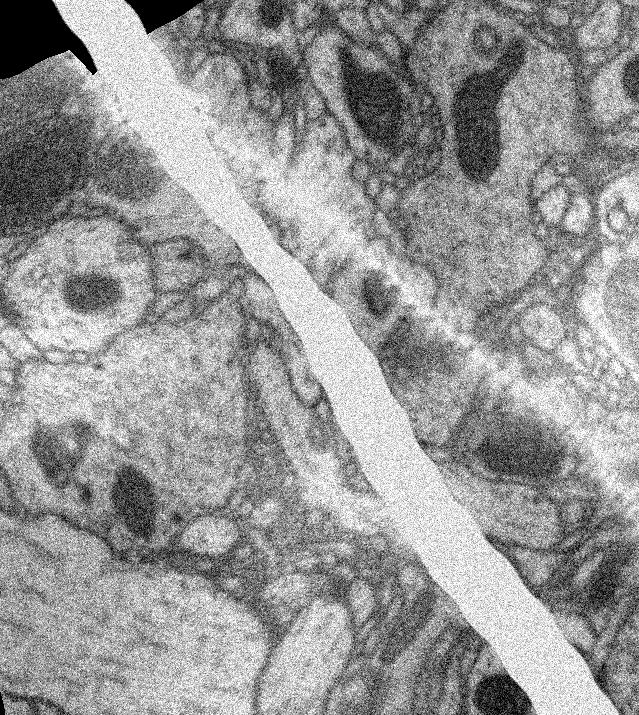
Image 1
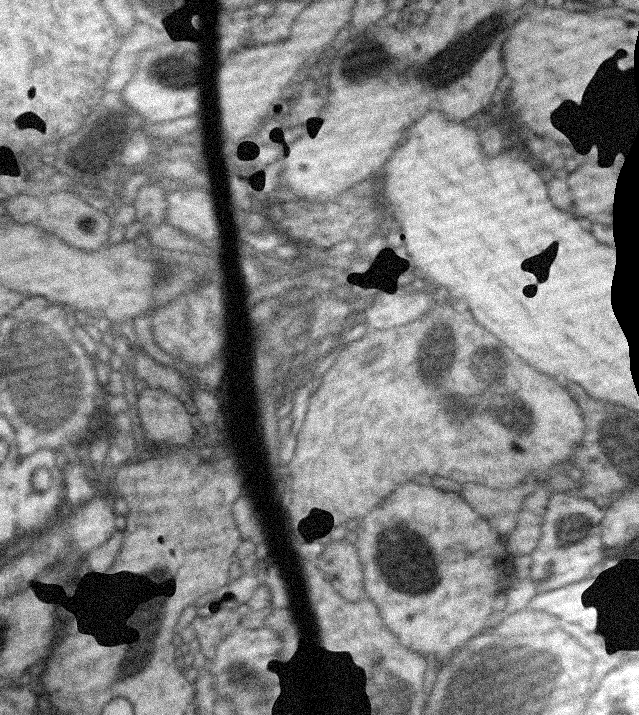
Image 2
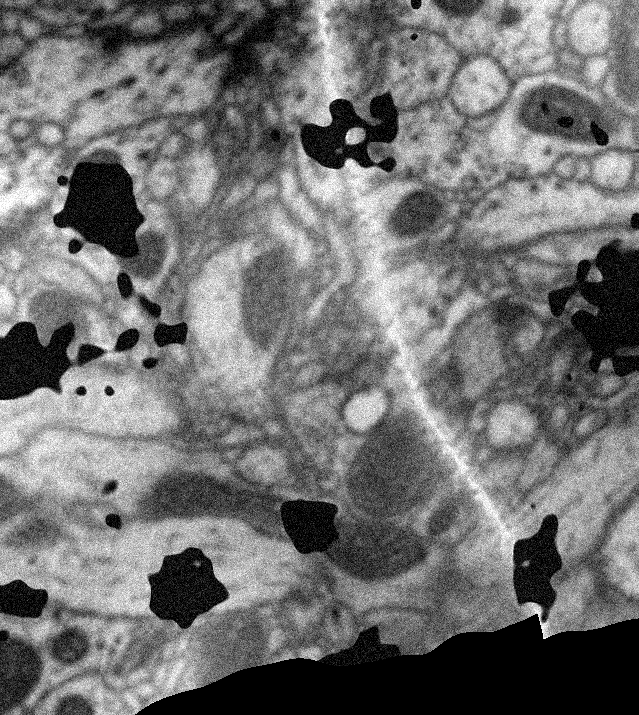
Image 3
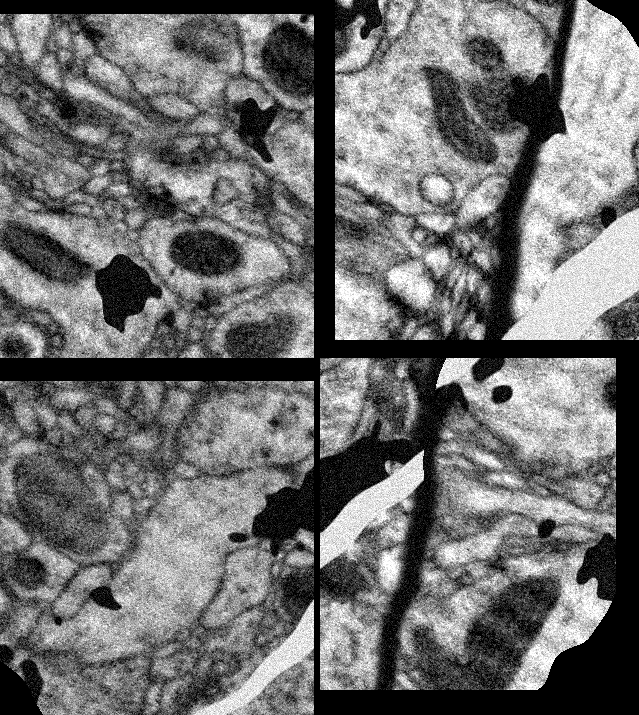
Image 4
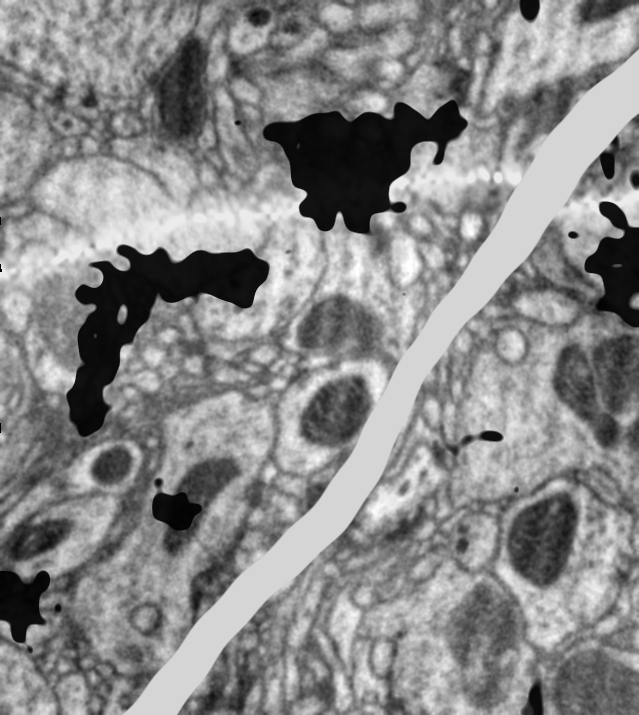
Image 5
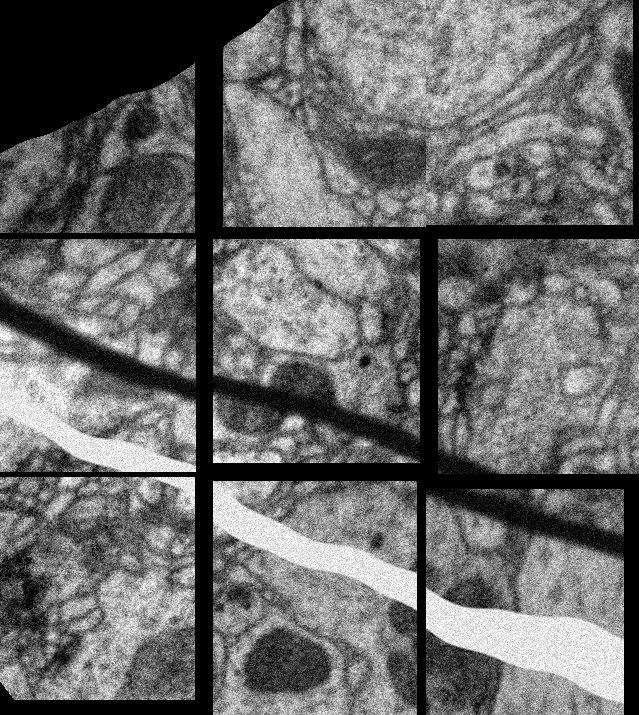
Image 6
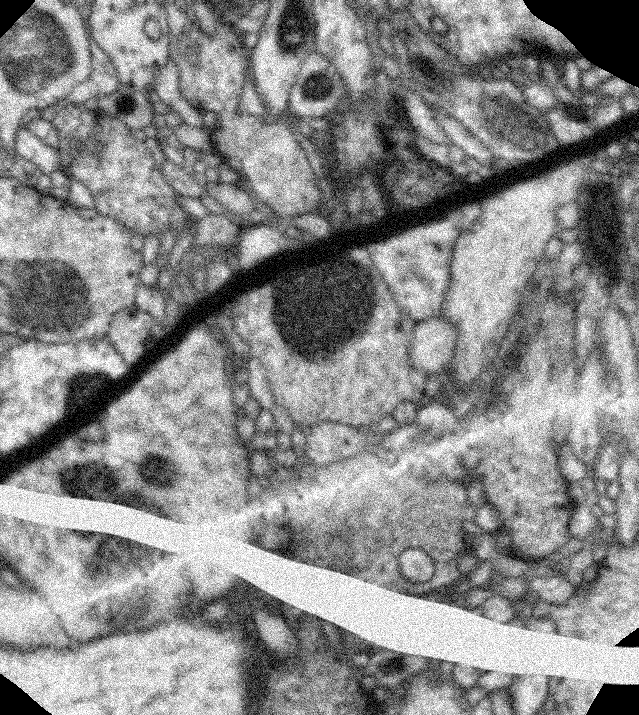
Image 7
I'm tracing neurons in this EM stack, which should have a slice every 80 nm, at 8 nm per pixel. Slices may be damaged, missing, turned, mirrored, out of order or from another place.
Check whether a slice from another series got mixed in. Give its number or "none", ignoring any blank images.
3

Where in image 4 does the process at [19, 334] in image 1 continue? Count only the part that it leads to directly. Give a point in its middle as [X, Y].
[398, 10]

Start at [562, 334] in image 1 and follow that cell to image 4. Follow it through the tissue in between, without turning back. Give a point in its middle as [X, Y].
[150, 390]

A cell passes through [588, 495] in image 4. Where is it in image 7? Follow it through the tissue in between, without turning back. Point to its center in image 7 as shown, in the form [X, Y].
[498, 610]

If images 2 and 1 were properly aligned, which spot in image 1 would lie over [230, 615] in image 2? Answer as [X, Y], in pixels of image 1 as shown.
[391, 165]

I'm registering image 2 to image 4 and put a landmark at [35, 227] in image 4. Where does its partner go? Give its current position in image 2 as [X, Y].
[163, 618]

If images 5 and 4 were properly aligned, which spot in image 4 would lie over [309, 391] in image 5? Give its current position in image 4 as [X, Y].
[200, 285]

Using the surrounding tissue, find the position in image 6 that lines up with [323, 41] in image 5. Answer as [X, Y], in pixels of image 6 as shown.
[520, 212]

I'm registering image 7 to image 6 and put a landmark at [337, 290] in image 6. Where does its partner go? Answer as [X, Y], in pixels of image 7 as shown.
[463, 275]

